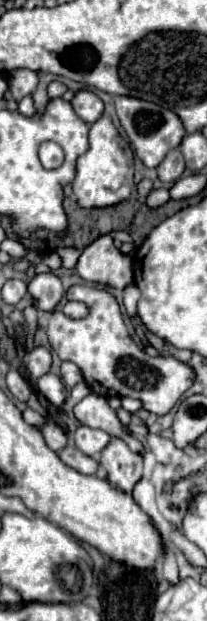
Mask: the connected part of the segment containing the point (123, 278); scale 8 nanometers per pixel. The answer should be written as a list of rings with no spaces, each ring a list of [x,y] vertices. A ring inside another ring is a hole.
[[[100,236],[84,252],[76,264],[78,276],[86,282],[98,282],[112,288],[132,284],[132,258],[124,256],[112,242],[112,236]]]

